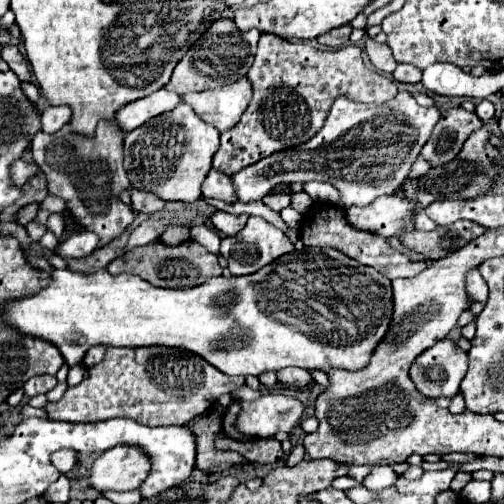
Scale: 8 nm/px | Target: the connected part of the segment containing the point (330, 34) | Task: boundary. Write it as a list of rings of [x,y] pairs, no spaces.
[[[341,25],[341,27],[335,27],[335,29],[327,31],[325,35],[317,37],[317,41],[321,45],[337,49],[337,47],[341,47],[341,45],[345,45],[349,41],[349,33],[351,33],[351,25]]]

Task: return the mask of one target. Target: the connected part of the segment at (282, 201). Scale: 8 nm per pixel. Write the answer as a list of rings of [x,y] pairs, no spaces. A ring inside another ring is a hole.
[[[279,193],[279,195],[267,195],[265,199],[263,199],[263,203],[265,205],[269,205],[273,211],[283,211],[285,207],[289,207],[289,203],[291,203],[291,199],[289,199],[289,195],[287,193]]]

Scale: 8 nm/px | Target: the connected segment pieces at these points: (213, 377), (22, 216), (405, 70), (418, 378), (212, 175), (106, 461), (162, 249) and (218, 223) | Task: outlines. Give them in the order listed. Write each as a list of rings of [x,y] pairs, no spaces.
[[[107,347],[103,361],[89,367],[89,375],[79,385],[67,387],[61,401],[47,403],[45,411],[49,419],[67,423],[93,423],[111,417],[129,417],[147,427],[185,425],[195,415],[211,409],[221,395],[231,393],[241,385],[245,385],[245,377],[229,377],[203,357],[185,349]]]
[[[39,203],[25,205],[25,207],[19,211],[19,215],[17,215],[17,221],[19,221],[19,223],[23,223],[23,225],[27,225],[29,221],[33,221],[33,219],[35,219],[37,211],[39,211]]]
[[[399,63],[397,69],[393,71],[393,79],[403,81],[403,83],[419,83],[421,81],[421,71],[417,67],[413,67],[413,65]]]
[[[441,339],[413,361],[409,375],[427,397],[455,397],[465,371],[467,353],[453,339]]]
[[[211,169],[207,179],[203,181],[201,193],[203,193],[203,197],[211,197],[211,199],[221,199],[221,201],[229,201],[229,203],[237,201],[231,179],[215,169]]]
[[[119,445],[99,455],[89,475],[89,487],[99,493],[137,489],[147,477],[147,457],[135,447]]]
[[[189,239],[189,241],[183,241],[183,243],[175,245],[175,247],[167,247],[167,245],[159,243],[159,241],[143,245],[139,249],[133,249],[133,253],[123,255],[123,257],[111,261],[107,271],[115,273],[115,275],[119,275],[119,273],[133,273],[133,275],[139,275],[141,279],[149,281],[155,287],[183,289],[183,287],[201,285],[209,277],[221,275],[221,265],[219,265],[217,255],[209,253],[203,245],[199,245],[197,241]]]
[[[215,211],[211,215],[211,223],[223,235],[237,235],[245,227],[247,219],[249,219],[247,215],[231,215],[231,213],[225,213],[225,211]]]

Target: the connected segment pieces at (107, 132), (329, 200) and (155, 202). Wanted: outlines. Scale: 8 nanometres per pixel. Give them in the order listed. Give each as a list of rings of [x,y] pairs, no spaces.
[[[101,119],[93,137],[73,133],[71,125],[65,125],[51,135],[41,131],[31,141],[33,159],[47,175],[49,193],[65,199],[67,209],[85,229],[99,233],[99,247],[119,237],[133,221],[131,207],[119,201],[119,193],[129,187],[129,179],[123,169],[123,135],[125,133],[111,125],[111,121]]]
[[[311,181],[311,183],[303,183],[303,191],[319,203],[327,203],[327,205],[335,205],[339,199],[339,193],[335,191],[333,185],[327,183],[319,183],[319,181]]]
[[[131,187],[129,193],[131,193],[131,207],[135,211],[139,211],[139,213],[151,215],[151,213],[155,213],[155,211],[159,211],[159,209],[165,207],[165,201],[159,199],[159,197],[155,197],[149,191],[139,191],[139,189]]]

